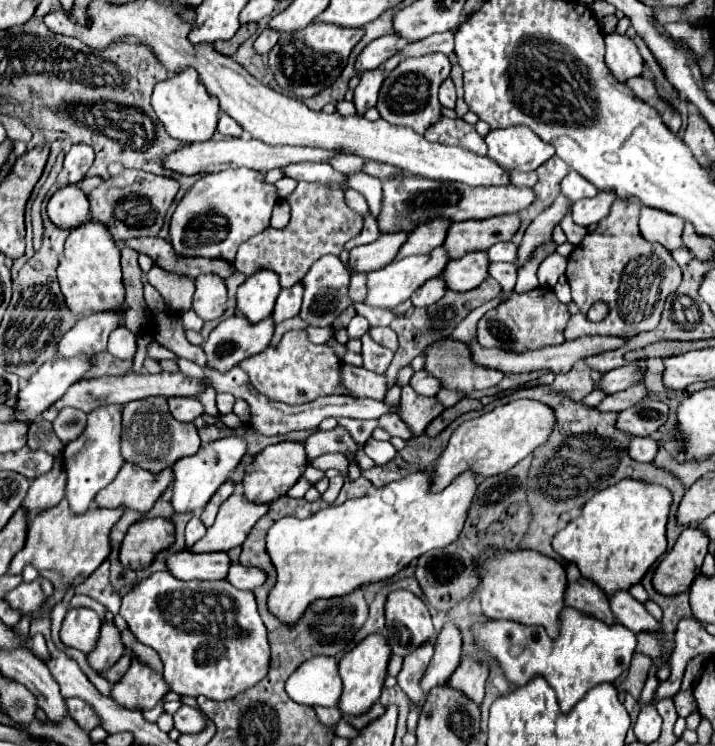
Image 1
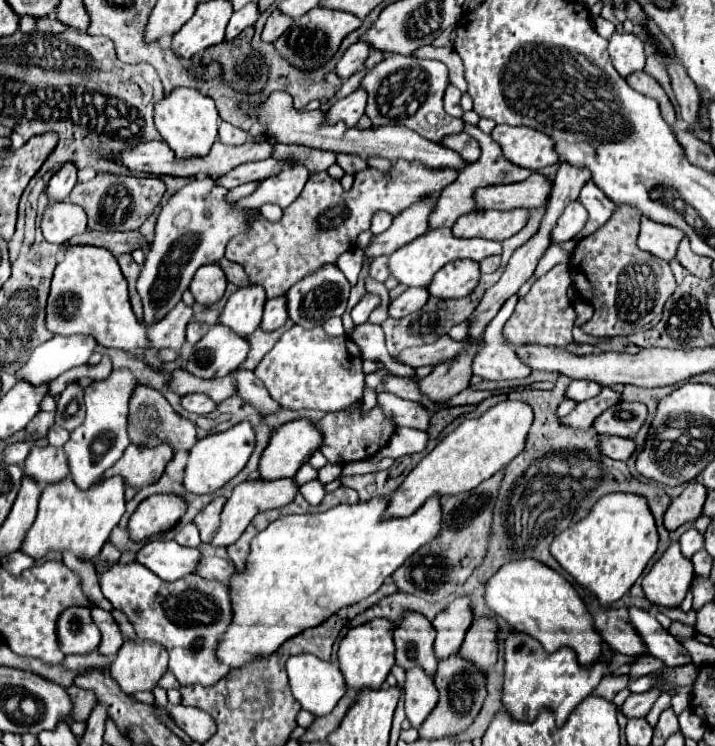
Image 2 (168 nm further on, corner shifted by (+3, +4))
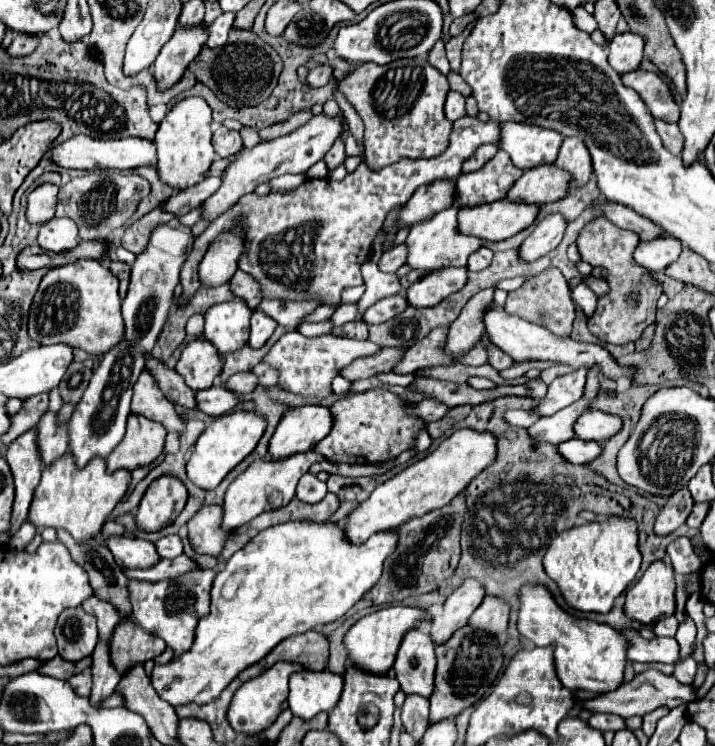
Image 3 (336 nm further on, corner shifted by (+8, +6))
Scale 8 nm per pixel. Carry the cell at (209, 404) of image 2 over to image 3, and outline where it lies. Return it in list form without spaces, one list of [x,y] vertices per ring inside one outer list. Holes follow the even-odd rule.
[[[210,386],[206,390],[196,392],[196,406],[208,416],[222,416],[230,412],[240,402],[238,396],[234,396],[224,386]]]

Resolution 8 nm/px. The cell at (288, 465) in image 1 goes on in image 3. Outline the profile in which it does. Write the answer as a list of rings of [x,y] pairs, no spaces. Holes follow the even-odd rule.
[[[302,406],[286,410],[274,436],[270,438],[268,452],[272,460],[286,460],[296,452],[308,452],[328,436],[332,428],[332,414],[322,406]]]

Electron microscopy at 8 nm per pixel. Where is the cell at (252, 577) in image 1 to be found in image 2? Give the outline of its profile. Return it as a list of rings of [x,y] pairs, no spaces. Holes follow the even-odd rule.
[[[201,556],[201,564],[197,564],[197,576],[201,578],[207,578],[207,580],[219,580],[223,584],[227,584],[227,580],[231,578],[231,574],[235,572],[235,568],[219,558],[219,556]]]

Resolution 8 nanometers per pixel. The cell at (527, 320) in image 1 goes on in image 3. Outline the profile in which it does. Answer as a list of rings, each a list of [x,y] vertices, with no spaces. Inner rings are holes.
[[[554,266],[546,268],[538,276],[530,278],[522,288],[510,292],[504,310],[508,310],[508,314],[512,314],[512,316],[520,316],[520,318],[524,318],[528,322],[536,322],[536,324],[548,328],[554,336],[560,336],[560,338],[570,336],[572,322],[576,318],[570,288],[568,288],[564,276],[562,276],[562,272],[558,268],[554,268]]]

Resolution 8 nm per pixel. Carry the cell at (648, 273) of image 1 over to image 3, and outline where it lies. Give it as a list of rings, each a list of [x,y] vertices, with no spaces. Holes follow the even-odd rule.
[[[604,216],[588,222],[576,240],[584,262],[588,262],[594,268],[608,270],[606,282],[610,286],[610,292],[598,298],[596,312],[588,318],[588,330],[602,342],[612,342],[612,344],[634,342],[640,338],[642,330],[650,322],[654,322],[654,310],[662,294],[662,284],[654,278],[652,270],[634,262],[632,252],[638,242],[640,238],[636,232],[618,228]]]

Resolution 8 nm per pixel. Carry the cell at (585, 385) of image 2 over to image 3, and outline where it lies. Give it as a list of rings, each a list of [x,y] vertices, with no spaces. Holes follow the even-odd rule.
[[[581,368],[578,372],[558,376],[550,386],[548,394],[540,400],[540,404],[534,408],[542,416],[552,416],[558,410],[566,408],[568,404],[576,402],[584,394],[584,384],[586,384],[587,370]]]

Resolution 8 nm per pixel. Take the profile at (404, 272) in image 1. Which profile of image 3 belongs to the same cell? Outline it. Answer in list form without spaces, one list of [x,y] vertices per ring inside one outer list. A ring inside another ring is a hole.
[[[450,206],[450,208],[434,214],[430,220],[410,228],[410,234],[404,242],[406,250],[408,250],[406,266],[410,270],[432,272],[432,270],[442,270],[446,266],[466,266],[468,256],[482,248],[480,238],[466,236],[466,234],[458,232],[458,224],[456,224],[456,216],[452,216],[452,208],[456,208],[456,206]]]

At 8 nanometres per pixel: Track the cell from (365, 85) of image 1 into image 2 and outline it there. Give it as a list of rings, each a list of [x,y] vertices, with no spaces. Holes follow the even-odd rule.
[[[355,90],[353,94],[349,94],[329,106],[329,110],[325,112],[327,114],[325,124],[345,122],[347,128],[353,128],[357,124],[357,120],[363,116],[365,104],[367,104],[367,94],[363,90]]]

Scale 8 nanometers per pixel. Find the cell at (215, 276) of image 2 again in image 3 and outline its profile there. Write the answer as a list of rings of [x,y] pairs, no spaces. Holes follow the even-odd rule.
[[[238,224],[238,228],[234,232],[228,232],[228,234],[222,234],[220,238],[216,238],[216,242],[204,254],[204,258],[198,266],[200,284],[204,288],[214,288],[214,286],[226,284],[238,268],[240,254],[242,254],[242,232],[240,232],[240,224]]]

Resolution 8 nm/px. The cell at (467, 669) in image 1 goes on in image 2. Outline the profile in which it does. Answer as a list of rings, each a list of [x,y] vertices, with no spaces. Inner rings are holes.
[[[481,616],[481,620],[473,620],[459,654],[487,672],[497,662],[497,654],[499,654],[497,632],[499,632],[499,624],[495,618]]]

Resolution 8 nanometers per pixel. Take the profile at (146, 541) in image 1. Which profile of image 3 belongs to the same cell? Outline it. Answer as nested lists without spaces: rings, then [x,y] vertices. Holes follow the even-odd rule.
[[[160,476],[154,480],[136,512],[136,526],[144,532],[158,532],[168,526],[178,510],[182,512],[188,492],[186,486],[172,476]]]

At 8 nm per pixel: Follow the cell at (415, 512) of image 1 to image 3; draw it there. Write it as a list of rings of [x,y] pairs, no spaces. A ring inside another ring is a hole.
[[[292,520],[292,522],[284,522],[284,524],[276,524],[276,526],[270,526],[266,530],[262,530],[260,534],[256,534],[244,548],[240,548],[228,562],[226,562],[226,568],[222,572],[216,574],[216,580],[214,580],[214,586],[212,586],[212,604],[210,604],[210,614],[204,616],[200,622],[198,622],[198,628],[196,628],[196,640],[192,644],[192,648],[188,652],[184,652],[180,658],[164,664],[164,666],[154,666],[152,670],[152,686],[156,688],[156,692],[160,694],[162,700],[166,700],[168,704],[172,706],[178,706],[178,704],[184,704],[184,702],[210,702],[212,698],[216,698],[244,668],[260,662],[276,644],[280,644],[282,640],[286,640],[288,636],[294,636],[294,634],[304,634],[308,630],[312,630],[314,626],[322,626],[322,624],[328,624],[328,622],[334,622],[338,620],[340,616],[344,616],[380,578],[382,574],[382,566],[384,566],[384,560],[396,550],[398,546],[398,532],[396,530],[384,530],[384,532],[376,532],[372,538],[368,538],[366,542],[362,544],[352,544],[348,542],[348,536],[344,538],[344,528],[338,524],[338,522],[332,522],[332,520],[326,520],[326,522],[308,522],[308,520]]]

